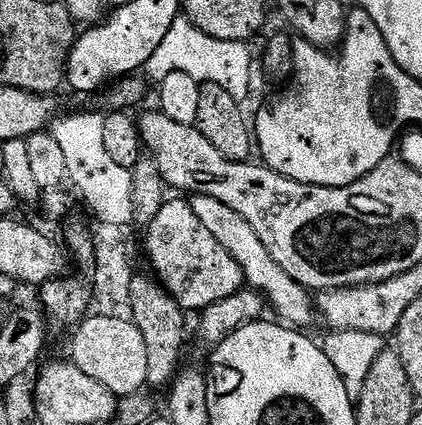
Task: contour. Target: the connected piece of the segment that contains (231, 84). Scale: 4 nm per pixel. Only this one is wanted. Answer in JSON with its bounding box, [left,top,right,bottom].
[146,17,254,101]

